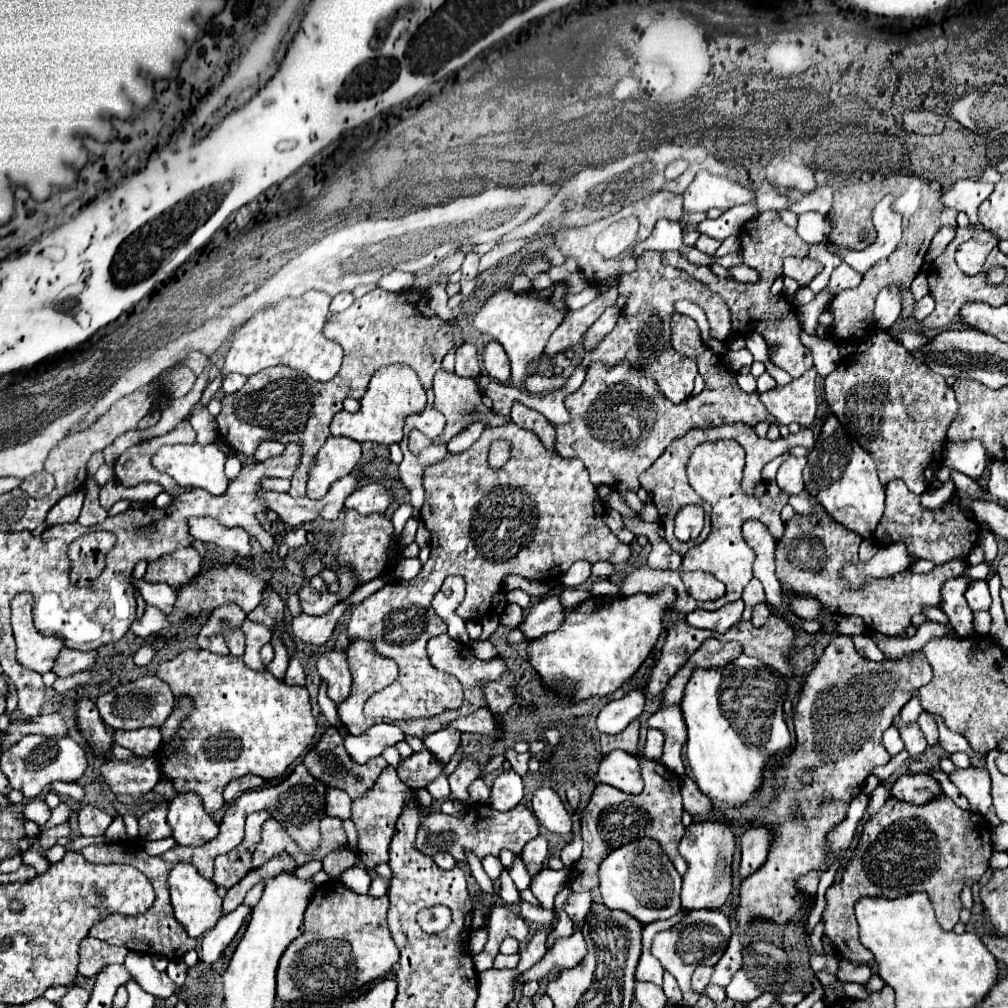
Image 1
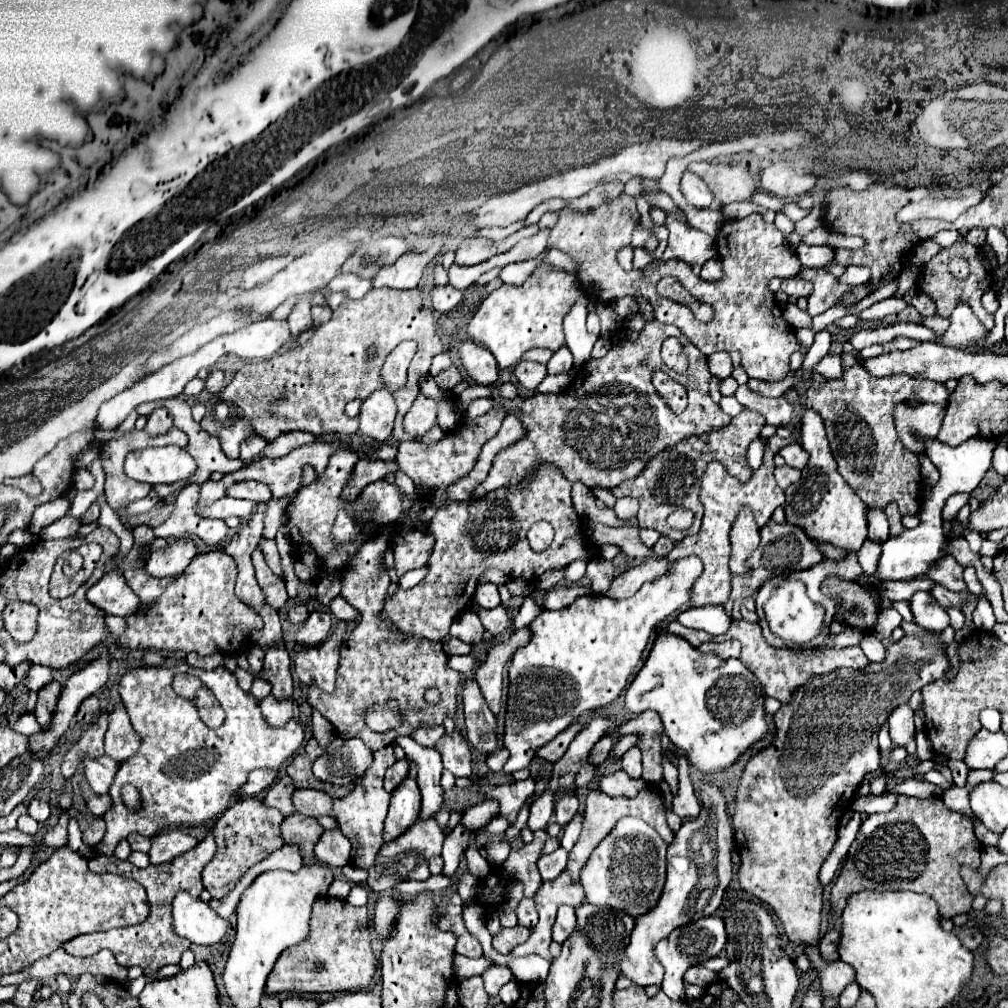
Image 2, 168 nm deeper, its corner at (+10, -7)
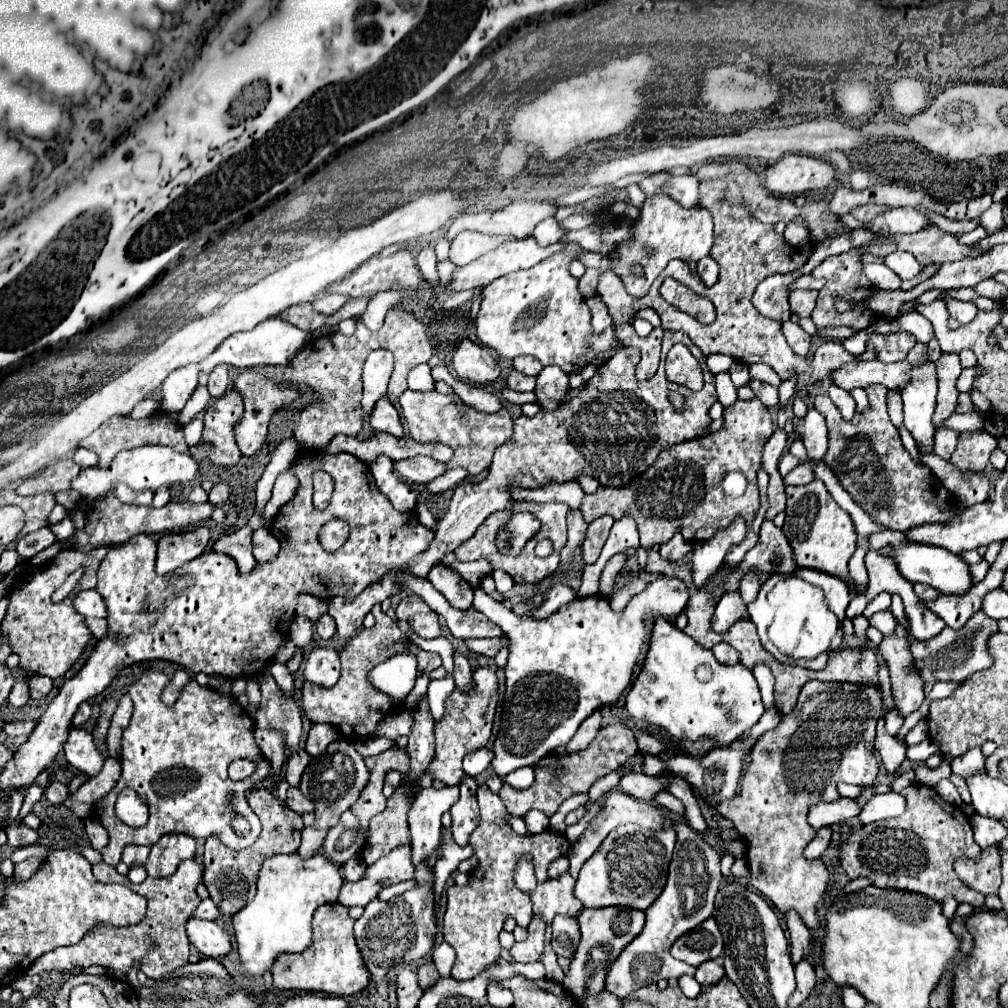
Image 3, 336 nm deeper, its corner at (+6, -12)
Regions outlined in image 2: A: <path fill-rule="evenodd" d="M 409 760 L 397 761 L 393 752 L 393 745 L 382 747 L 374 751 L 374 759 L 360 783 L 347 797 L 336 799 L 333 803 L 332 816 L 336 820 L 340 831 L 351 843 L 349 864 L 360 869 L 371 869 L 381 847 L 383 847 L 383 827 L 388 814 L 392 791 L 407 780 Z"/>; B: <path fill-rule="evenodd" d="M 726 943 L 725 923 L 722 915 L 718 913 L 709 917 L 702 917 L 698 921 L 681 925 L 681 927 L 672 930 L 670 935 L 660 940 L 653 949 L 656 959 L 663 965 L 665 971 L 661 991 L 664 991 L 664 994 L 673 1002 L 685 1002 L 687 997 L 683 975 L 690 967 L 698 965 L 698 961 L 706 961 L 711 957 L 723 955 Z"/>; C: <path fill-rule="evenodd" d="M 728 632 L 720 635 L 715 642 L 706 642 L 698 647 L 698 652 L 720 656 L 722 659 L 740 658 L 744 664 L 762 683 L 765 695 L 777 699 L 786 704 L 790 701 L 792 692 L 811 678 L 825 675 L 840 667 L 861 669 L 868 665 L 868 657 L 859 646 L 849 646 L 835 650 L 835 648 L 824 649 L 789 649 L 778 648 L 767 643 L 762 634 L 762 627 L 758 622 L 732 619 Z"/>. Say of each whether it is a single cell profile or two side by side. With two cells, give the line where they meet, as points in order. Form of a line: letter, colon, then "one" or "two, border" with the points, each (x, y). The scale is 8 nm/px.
A: two, border (396, 761), (385, 771), (382, 779), (382, 786), (390, 794)
B: one
C: two, border (717, 640), (736, 639), (740, 643), (739, 657)

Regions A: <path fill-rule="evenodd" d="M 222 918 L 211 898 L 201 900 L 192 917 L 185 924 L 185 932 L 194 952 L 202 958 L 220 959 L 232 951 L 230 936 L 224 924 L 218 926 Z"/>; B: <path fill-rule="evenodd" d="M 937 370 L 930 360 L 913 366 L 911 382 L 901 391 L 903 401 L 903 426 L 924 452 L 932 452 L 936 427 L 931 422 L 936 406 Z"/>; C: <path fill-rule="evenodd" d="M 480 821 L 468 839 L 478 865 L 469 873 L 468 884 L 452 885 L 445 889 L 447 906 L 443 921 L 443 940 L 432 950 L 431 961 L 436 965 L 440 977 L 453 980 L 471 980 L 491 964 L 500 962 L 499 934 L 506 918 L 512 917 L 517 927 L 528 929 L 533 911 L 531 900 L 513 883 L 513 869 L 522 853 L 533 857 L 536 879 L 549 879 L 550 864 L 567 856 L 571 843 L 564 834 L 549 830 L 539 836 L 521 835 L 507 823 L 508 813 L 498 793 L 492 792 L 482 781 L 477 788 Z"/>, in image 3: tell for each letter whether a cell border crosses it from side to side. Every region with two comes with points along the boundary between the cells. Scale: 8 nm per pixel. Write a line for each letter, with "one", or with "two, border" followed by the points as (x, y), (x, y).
A: two, border (192, 917), (205, 919), (217, 921)
B: one
C: two, border (444, 943), (447, 943), (455, 951), (455, 961), (452, 965), (450, 976)

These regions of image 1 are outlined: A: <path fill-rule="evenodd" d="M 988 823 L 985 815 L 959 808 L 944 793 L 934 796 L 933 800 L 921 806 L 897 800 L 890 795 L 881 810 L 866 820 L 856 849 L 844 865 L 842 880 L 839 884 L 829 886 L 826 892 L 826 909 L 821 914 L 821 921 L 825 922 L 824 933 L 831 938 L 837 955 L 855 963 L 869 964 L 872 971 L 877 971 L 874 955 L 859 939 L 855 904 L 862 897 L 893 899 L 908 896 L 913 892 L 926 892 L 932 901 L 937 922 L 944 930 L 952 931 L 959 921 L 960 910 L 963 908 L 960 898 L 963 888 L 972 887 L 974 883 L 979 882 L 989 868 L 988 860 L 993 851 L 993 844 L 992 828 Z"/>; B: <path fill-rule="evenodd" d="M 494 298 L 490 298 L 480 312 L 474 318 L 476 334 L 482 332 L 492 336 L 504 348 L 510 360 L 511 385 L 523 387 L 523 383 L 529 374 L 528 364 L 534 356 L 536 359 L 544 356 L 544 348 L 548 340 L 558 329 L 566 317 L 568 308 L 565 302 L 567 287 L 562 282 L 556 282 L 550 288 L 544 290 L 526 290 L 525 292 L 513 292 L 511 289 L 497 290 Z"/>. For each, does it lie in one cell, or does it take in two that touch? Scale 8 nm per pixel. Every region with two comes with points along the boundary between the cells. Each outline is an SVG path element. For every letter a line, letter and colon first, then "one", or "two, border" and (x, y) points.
A: one
B: one

